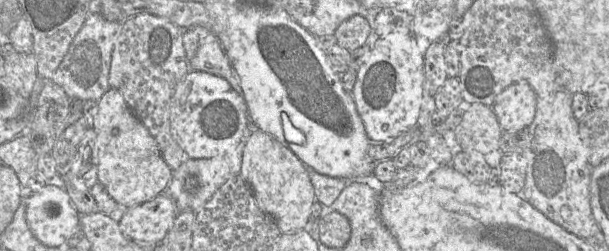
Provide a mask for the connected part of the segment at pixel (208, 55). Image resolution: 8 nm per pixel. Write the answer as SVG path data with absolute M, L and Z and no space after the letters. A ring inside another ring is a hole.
M204 26L193 28L198 35L198 48L195 56L189 61L190 69L215 73L241 94L238 76L216 35Z

